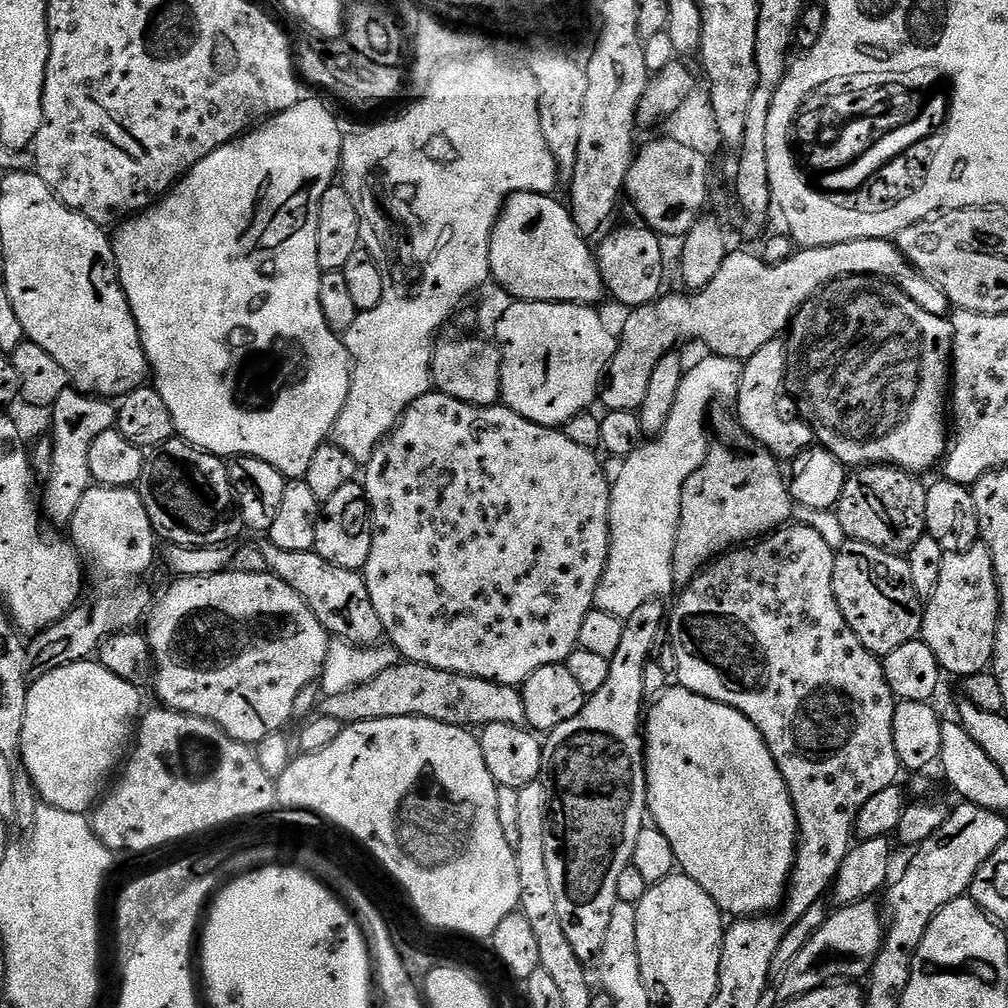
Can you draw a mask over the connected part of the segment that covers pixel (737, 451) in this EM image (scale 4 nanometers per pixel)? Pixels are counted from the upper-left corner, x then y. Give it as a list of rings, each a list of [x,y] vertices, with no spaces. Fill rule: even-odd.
[[[713,407],[708,414],[707,426],[710,443],[706,458],[702,466],[698,466],[698,470],[694,470],[690,478],[686,478],[686,486],[682,486],[682,506],[678,518],[678,534],[674,542],[674,582],[680,590],[687,588],[688,583],[704,571],[717,556],[722,556],[745,542],[763,538],[777,528],[785,527],[793,519],[792,493],[786,483],[785,473],[784,476],[780,473],[781,461],[776,459],[774,453],[752,439],[731,407]]]

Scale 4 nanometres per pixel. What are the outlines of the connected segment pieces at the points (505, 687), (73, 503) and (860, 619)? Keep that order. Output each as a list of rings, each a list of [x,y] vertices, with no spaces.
[[[401,662],[390,670],[382,670],[378,678],[358,686],[354,690],[346,690],[346,694],[324,696],[318,705],[319,711],[330,718],[338,718],[345,726],[358,722],[374,722],[378,718],[430,718],[434,722],[446,722],[459,728],[479,730],[485,724],[506,722],[523,725],[526,718],[526,706],[522,702],[520,688],[514,684],[499,684],[482,678],[470,678],[466,674],[454,674],[446,670],[434,670],[430,666]]]
[[[75,390],[58,394],[58,398],[53,402],[50,409],[50,435],[54,446],[54,462],[50,466],[50,474],[43,481],[42,516],[54,527],[67,529],[71,525],[74,510],[78,510],[78,502],[82,502],[82,494],[86,494],[86,490],[93,487],[90,445],[94,438],[98,438],[98,434],[116,427],[116,409],[117,405],[111,399],[85,396]]]
[[[845,539],[843,543],[836,552],[834,562],[834,598],[838,598],[838,610],[842,610],[842,618],[846,618],[858,642],[862,642],[862,646],[866,646],[866,650],[870,650],[873,656],[882,658],[890,654],[890,650],[898,650],[898,646],[920,636],[924,604],[918,590],[914,590],[914,578],[910,578],[910,566],[903,555],[857,540]]]

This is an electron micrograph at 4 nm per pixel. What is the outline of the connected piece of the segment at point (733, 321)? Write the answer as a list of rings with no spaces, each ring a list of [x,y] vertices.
[[[858,238],[854,242],[838,242],[834,246],[800,248],[790,258],[777,264],[765,264],[759,255],[729,251],[726,262],[701,292],[684,296],[661,295],[659,300],[627,313],[624,325],[618,328],[618,343],[614,358],[608,364],[598,397],[609,412],[630,410],[635,412],[646,399],[650,374],[662,362],[666,353],[679,349],[687,340],[701,340],[714,356],[748,360],[766,342],[787,333],[796,311],[806,301],[814,299],[828,284],[842,276],[876,276],[888,280],[902,290],[922,310],[947,317],[954,306],[937,284],[930,282],[900,253],[895,239]]]

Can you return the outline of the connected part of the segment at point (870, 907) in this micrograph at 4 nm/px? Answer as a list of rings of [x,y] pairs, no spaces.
[[[863,900],[857,904],[837,907],[826,918],[826,922],[822,922],[822,930],[812,935],[810,942],[802,946],[798,958],[794,958],[794,962],[790,962],[783,976],[779,977],[779,999],[793,1000],[845,978],[856,982],[859,981],[859,976],[860,979],[867,977],[884,945],[885,931],[886,920],[879,903]]]

